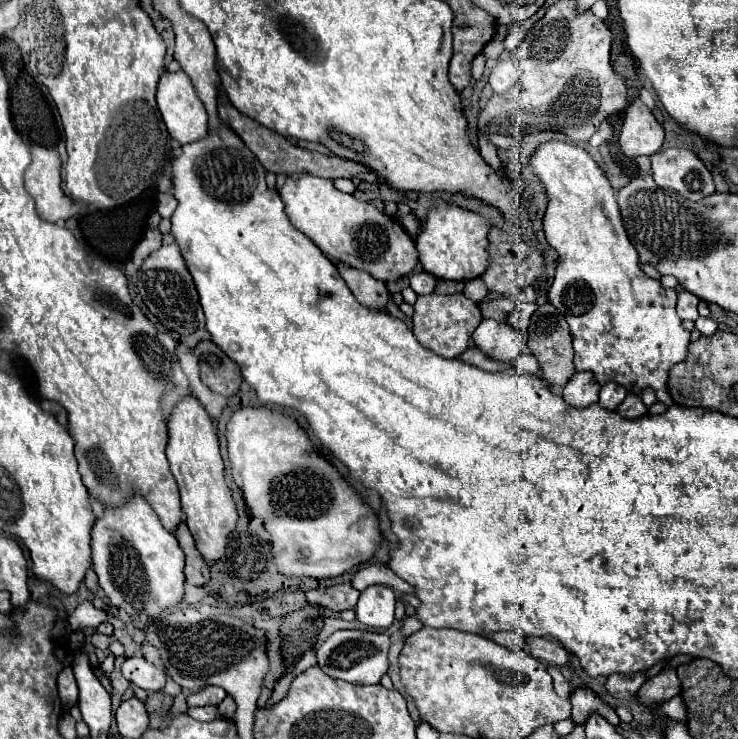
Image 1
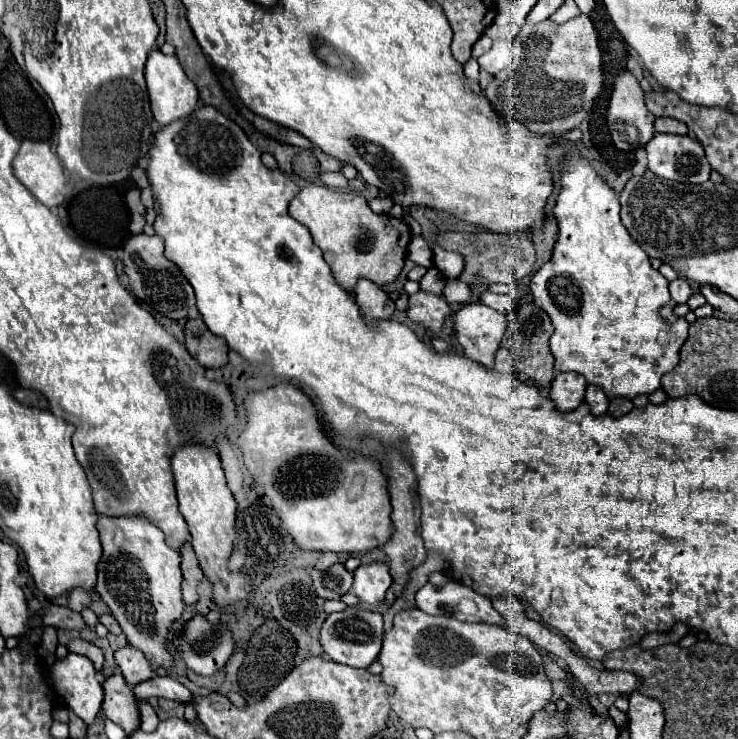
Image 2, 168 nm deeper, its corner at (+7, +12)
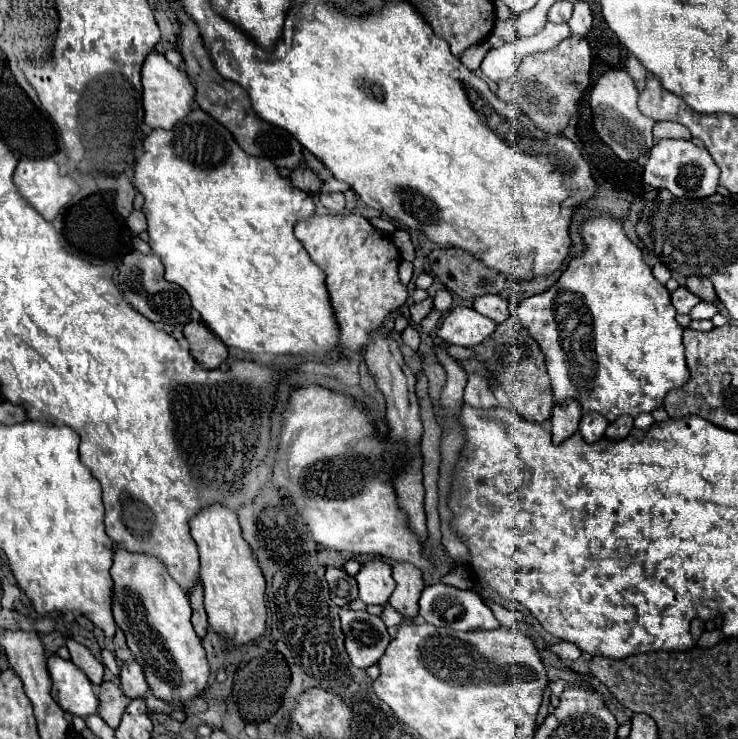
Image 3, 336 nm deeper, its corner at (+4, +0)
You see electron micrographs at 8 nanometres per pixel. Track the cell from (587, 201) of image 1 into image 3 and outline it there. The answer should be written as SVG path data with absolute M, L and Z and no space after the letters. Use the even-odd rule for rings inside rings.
M609 216L593 218L583 224L581 234L587 244L585 254L569 262L553 288L523 300L515 316L545 356L545 368L557 404L573 398L581 404L583 416L597 412L609 422L615 422L623 414L635 418L643 412L653 412L663 406L667 392L681 388L689 380L681 340L683 328L675 320L669 292L655 280L651 268L643 260L643 252L625 236L617 220Z

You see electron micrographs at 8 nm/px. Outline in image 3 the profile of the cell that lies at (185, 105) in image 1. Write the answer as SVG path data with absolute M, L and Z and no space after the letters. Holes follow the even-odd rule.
M151 52L147 60L143 62L141 70L141 82L143 82L143 110L145 110L145 124L149 128L173 128L187 112L193 108L195 88L191 86L189 78L177 70L173 64L165 60L163 54Z

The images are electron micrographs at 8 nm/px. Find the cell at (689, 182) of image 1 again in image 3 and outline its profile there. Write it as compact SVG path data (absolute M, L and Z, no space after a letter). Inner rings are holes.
M657 140L657 144L651 148L643 178L649 186L669 190L677 198L707 198L717 192L719 168L703 146L695 146L687 140Z

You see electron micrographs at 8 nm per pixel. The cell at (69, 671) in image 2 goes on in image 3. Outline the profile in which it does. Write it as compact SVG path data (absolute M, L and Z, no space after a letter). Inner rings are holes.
M53 654L47 658L47 670L53 682L51 694L65 712L81 718L97 712L99 702L93 694L91 682L71 660Z

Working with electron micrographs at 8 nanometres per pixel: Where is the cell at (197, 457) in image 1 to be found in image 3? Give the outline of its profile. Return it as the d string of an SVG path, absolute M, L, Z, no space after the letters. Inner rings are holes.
M223 506L205 508L191 522L191 536L201 556L201 582L205 588L205 610L209 626L225 638L227 650L243 646L265 632L265 578L249 544L241 536L237 516Z

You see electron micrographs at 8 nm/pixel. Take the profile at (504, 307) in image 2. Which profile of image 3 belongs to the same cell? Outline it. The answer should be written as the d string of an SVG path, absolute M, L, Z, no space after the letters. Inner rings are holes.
M485 294L485 296L481 296L481 298L475 298L475 300L473 300L473 308L475 308L479 314L491 318L491 320L497 322L497 324L503 322L503 320L507 320L507 318L511 316L511 310L509 310L507 300L501 298L501 296L497 296L497 294Z

